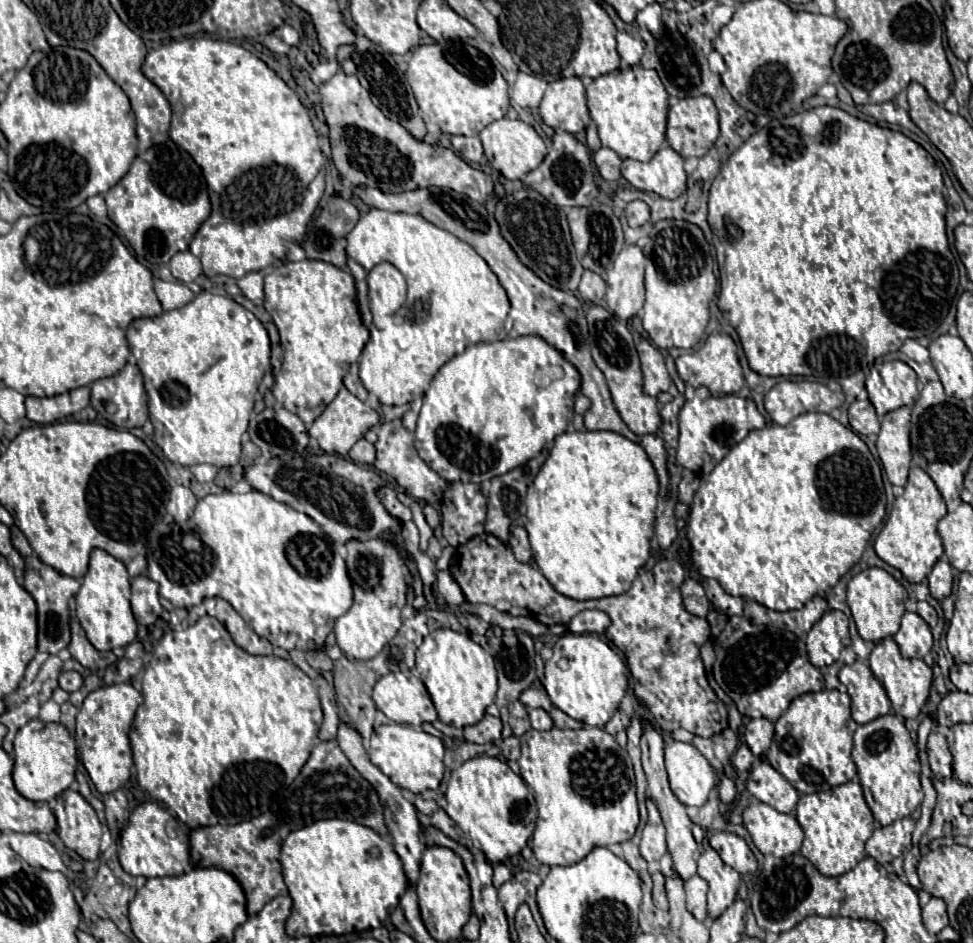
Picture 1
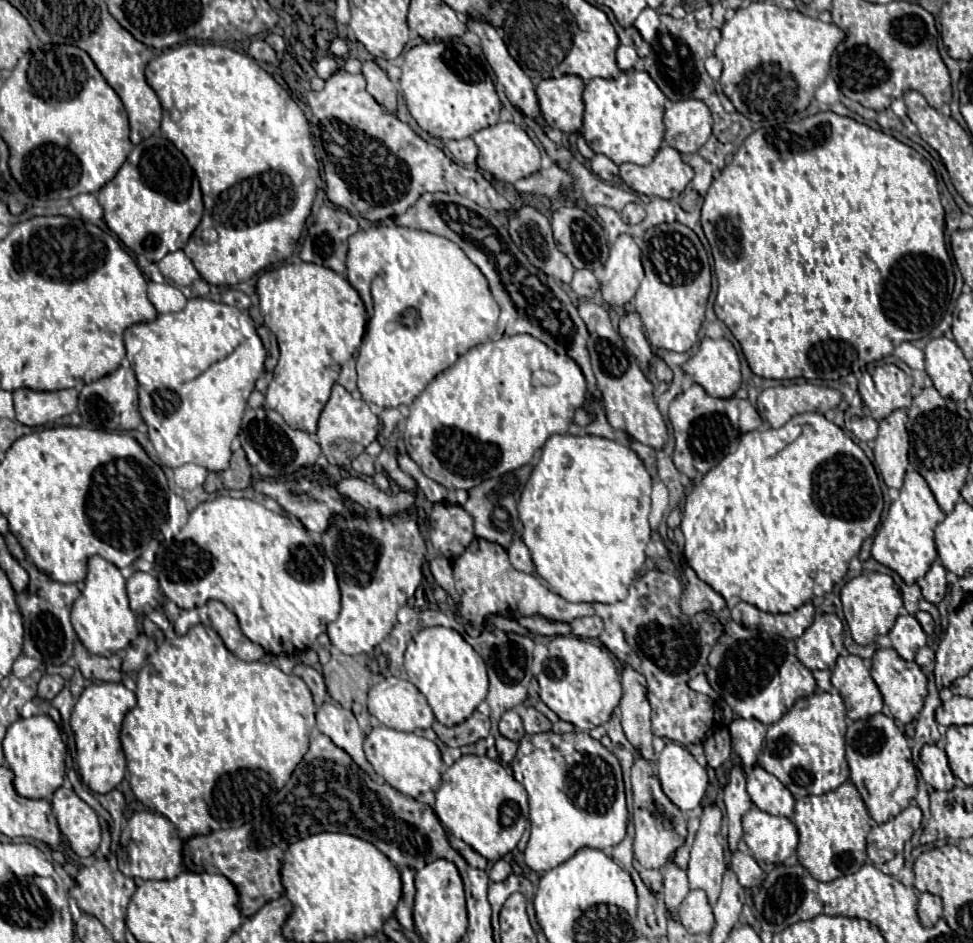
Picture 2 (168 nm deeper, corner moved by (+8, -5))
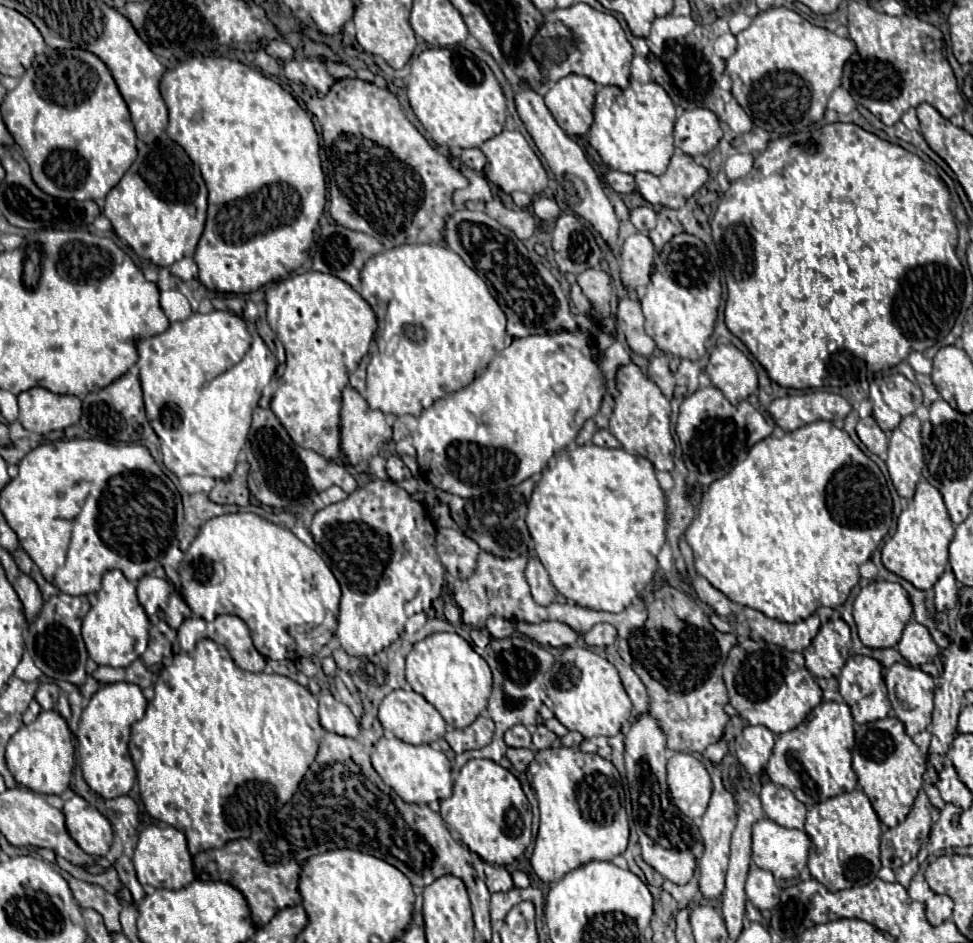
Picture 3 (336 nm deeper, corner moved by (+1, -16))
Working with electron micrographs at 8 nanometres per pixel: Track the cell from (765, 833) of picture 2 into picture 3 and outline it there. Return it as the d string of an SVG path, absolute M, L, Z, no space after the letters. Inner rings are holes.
M770 818L758 820L752 828L752 862L762 868L770 870L776 880L790 880L800 874L800 870L806 866L810 850L810 838L804 830L790 830L784 826L778 826Z

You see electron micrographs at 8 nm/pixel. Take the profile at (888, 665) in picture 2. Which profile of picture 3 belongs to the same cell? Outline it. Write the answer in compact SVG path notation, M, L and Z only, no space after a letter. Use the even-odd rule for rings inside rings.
M892 664L884 676L894 714L902 720L906 734L914 736L932 720L934 680L930 674L908 664Z

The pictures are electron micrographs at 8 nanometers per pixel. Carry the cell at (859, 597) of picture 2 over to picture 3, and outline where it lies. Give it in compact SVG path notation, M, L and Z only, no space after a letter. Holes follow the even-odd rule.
M874 580L868 586L860 590L860 594L854 600L854 620L858 628L858 636L864 646L868 648L892 648L898 644L904 626L912 618L912 602L908 598L908 592L896 584L886 580Z

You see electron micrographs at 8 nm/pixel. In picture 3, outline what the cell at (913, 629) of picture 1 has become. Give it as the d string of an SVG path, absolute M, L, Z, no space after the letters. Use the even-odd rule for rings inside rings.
M910 620L898 642L898 652L912 666L922 666L922 664L928 664L934 660L938 648L936 648L930 632L916 620Z

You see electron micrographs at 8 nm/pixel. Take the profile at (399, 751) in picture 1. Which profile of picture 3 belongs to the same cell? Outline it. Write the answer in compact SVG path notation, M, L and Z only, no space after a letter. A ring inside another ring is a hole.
M382 736L374 744L372 766L380 774L382 782L390 786L398 796L408 804L430 804L436 800L444 800L452 796L452 774L450 760L430 744L412 746L398 738Z

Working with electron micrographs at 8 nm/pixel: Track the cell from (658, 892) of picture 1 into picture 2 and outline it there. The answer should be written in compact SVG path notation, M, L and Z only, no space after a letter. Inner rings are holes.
M633 861L633 865L635 865L635 869L639 871L639 875L641 875L643 883L645 883L653 893L657 893L657 891L663 887L663 875L661 875L661 871L645 869L645 867L643 867L643 865L639 865L637 861Z

